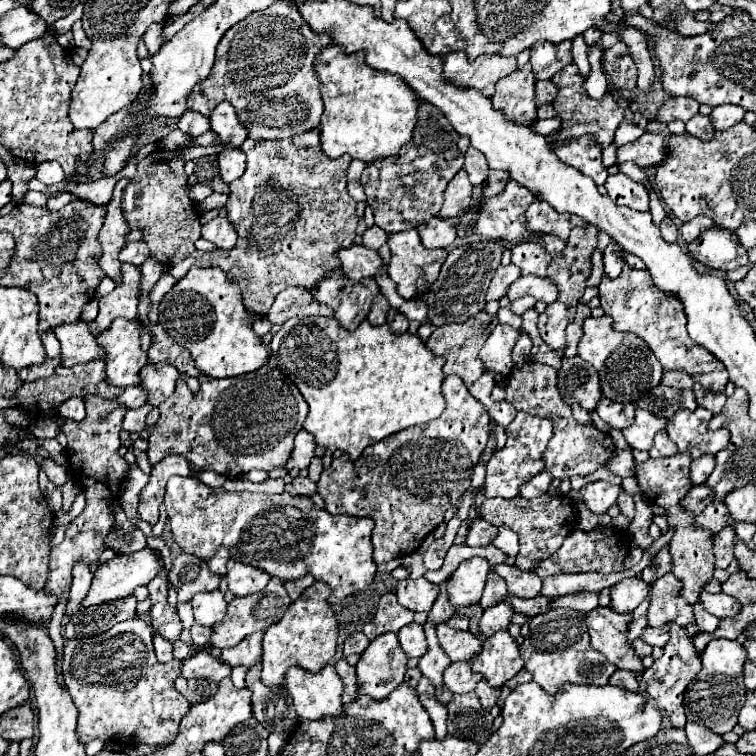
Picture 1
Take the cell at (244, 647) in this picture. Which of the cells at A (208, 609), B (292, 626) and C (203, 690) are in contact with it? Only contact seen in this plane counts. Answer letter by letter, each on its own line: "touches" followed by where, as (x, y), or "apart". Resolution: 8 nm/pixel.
A: apart
B: touches (261, 646)
C: apart

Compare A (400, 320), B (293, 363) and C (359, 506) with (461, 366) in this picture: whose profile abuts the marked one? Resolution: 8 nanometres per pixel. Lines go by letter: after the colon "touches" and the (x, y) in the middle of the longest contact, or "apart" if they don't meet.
A: apart
B: touches (438, 355)
C: touches (458, 376)

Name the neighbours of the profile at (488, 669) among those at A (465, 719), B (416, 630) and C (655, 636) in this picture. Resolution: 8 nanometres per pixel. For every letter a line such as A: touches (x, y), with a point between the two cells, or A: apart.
A: apart
B: apart
C: apart

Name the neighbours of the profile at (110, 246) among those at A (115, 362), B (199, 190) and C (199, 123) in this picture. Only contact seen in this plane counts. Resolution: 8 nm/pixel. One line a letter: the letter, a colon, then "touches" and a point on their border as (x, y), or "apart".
A: apart
B: apart
C: apart

